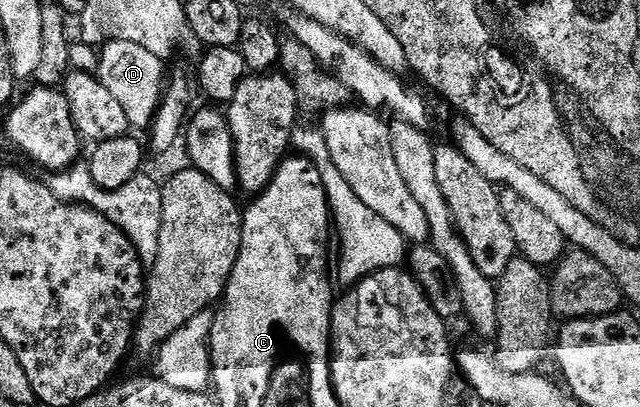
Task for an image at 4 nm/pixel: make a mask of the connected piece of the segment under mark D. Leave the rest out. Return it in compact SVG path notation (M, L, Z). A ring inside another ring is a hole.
M107 41L103 44L99 55L99 80L110 88L110 92L116 97L118 104L122 104L122 108L126 108L129 127L151 127L161 99L164 97L166 62L136 43Z

